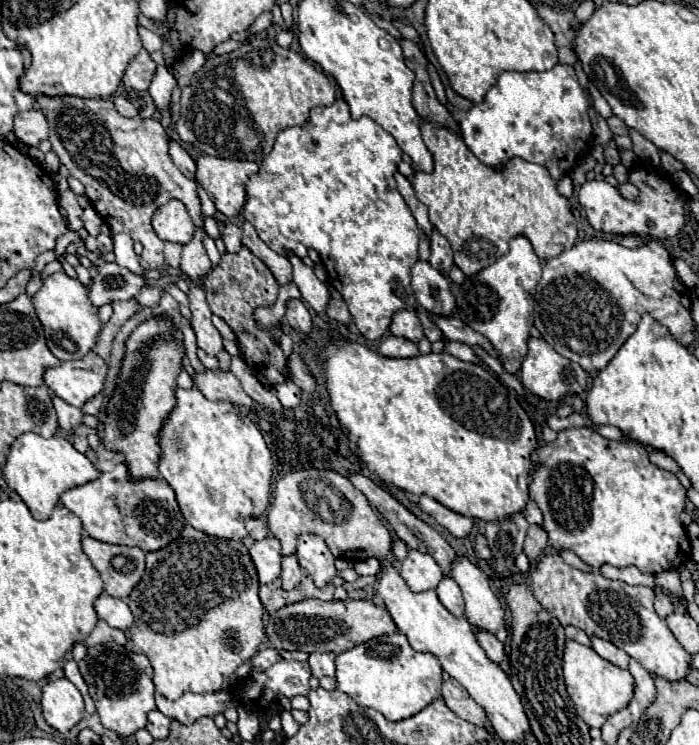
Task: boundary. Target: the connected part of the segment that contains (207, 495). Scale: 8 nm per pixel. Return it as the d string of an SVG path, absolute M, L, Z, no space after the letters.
M194 386L190 390L176 390L176 408L168 416L160 432L162 458L158 462L160 476L176 492L176 500L184 520L210 536L242 540L246 536L244 520L262 516L270 506L270 480L272 480L272 456L258 432L258 428L240 416L238 408L230 402L210 402Z

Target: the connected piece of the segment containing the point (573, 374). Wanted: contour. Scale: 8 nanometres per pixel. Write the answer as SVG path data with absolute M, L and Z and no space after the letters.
M530 338L528 340L528 356L522 362L520 382L532 394L536 394L536 396L540 396L544 400L556 402L556 400L560 400L566 394L582 394L586 390L586 380L588 380L586 372L578 364L574 364L568 358L560 356L546 340L542 340L542 338L538 338L538 340Z

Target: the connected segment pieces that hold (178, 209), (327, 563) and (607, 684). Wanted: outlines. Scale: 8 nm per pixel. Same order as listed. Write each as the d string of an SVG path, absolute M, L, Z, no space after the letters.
M170 200L152 216L152 228L160 240L188 244L194 236L194 224L180 200Z
M316 534L300 536L296 556L298 556L300 566L314 578L314 584L318 588L328 584L336 576L334 556L320 536Z
M574 640L566 642L564 648L564 682L566 690L576 706L576 714L590 726L590 728L602 728L602 724L618 710L626 708L632 700L634 690L634 678L628 670L622 670L604 658L600 658L590 646L582 646Z

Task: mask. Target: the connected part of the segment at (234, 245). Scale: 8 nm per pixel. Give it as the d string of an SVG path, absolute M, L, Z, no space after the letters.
M228 222L226 228L222 230L222 240L224 240L226 250L234 254L234 252L238 252L242 248L242 230L236 224Z

